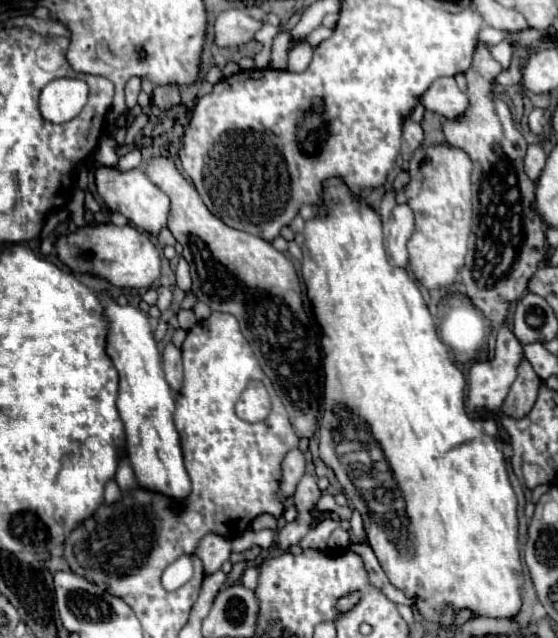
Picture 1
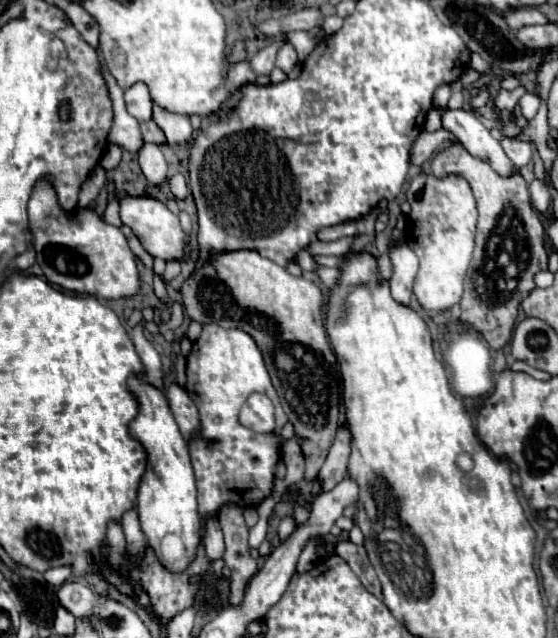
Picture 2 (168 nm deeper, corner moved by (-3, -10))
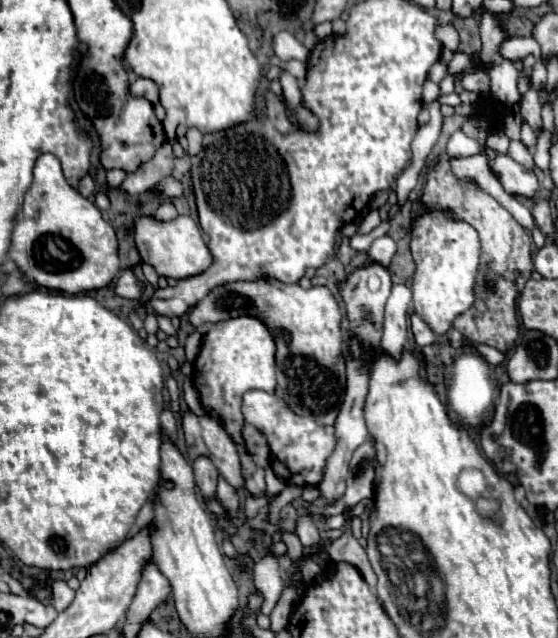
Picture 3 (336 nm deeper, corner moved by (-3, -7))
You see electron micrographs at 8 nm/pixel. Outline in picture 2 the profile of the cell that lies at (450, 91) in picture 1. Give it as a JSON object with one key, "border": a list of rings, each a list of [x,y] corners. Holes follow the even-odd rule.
{"border":[[[440,107],[440,111],[442,111],[442,127],[454,133],[470,155],[486,159],[500,175],[510,175],[516,171],[516,167],[506,157],[500,143],[490,135],[490,131],[484,127],[484,123],[476,117],[474,111],[448,109],[448,107]]]}

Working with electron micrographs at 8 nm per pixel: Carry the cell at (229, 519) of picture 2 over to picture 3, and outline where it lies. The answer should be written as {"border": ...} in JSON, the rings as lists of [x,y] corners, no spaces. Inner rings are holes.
{"border":[[[218,474],[218,490],[216,490],[216,498],[220,500],[220,504],[228,510],[238,510],[240,508],[240,500],[236,490]]]}

